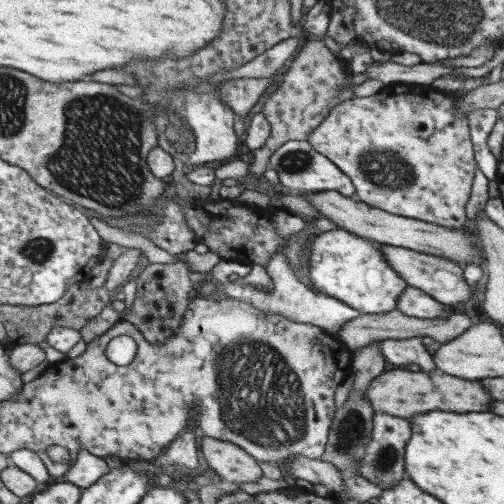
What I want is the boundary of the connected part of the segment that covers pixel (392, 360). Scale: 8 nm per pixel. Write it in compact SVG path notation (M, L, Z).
M421 337L376 341L385 361L392 365L415 364L421 372L437 370L432 357L421 344Z

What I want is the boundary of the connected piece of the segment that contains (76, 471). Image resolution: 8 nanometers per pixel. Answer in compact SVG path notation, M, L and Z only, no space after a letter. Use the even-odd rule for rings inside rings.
M83 448L83 450L79 452L79 458L75 466L64 476L64 482L67 481L85 490L93 487L93 485L97 485L99 480L110 473L111 468L109 468L109 464L107 464L103 458L94 456L93 453Z

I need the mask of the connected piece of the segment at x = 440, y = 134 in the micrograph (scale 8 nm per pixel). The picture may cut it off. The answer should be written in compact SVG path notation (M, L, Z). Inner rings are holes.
M390 83L389 85L383 86L379 92L371 96L354 96L353 98L342 100L338 106L333 106L333 109L329 109L329 115L321 121L320 126L318 126L316 130L310 132L305 141L312 145L317 152L328 157L341 172L345 173L345 176L349 177L349 180L352 181L352 184L355 186L355 196L357 196L357 200L373 208L380 208L385 212L393 213L397 216L423 220L431 224L439 224L443 227L462 228L465 224L465 205L468 203L472 180L478 170L478 166L474 159L467 120L455 111L451 94L435 89L431 84L414 85L413 83Z

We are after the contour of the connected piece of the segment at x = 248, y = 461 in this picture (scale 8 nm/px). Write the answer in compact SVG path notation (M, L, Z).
M203 437L201 448L212 472L231 483L255 483L263 477L256 458L233 441Z

